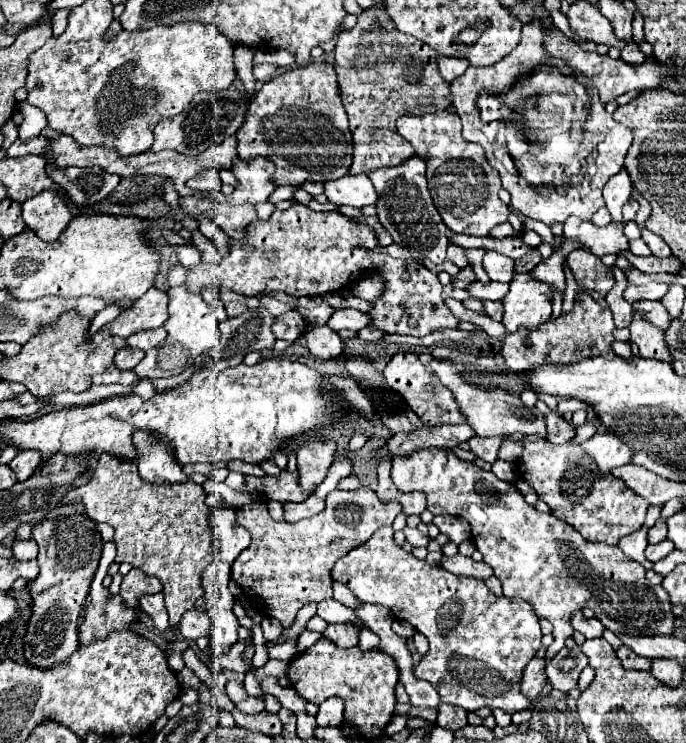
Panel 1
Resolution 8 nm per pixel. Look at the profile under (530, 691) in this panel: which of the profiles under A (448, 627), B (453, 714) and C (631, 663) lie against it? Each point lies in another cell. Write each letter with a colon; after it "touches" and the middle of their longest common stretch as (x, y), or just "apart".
A: touches (520, 681)
B: apart
C: apart

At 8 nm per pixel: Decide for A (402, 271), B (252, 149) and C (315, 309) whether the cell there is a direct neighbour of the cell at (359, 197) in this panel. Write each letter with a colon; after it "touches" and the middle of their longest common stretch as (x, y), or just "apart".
A: apart
B: touches (336, 177)
C: apart

